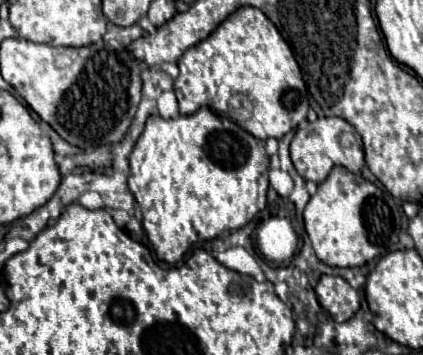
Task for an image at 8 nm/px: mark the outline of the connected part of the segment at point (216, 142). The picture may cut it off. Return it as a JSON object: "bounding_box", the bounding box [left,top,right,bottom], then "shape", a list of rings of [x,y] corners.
{"bounding_box":[128,106,269,264],"shape":[[[207,106],[199,108],[195,114],[177,116],[171,120],[149,116],[145,130],[129,156],[129,162],[131,176],[128,187],[136,203],[141,206],[142,226],[157,258],[169,264],[179,262],[191,244],[217,238],[225,230],[237,230],[266,207],[269,156],[265,154],[265,144],[231,120],[217,116]]]}

